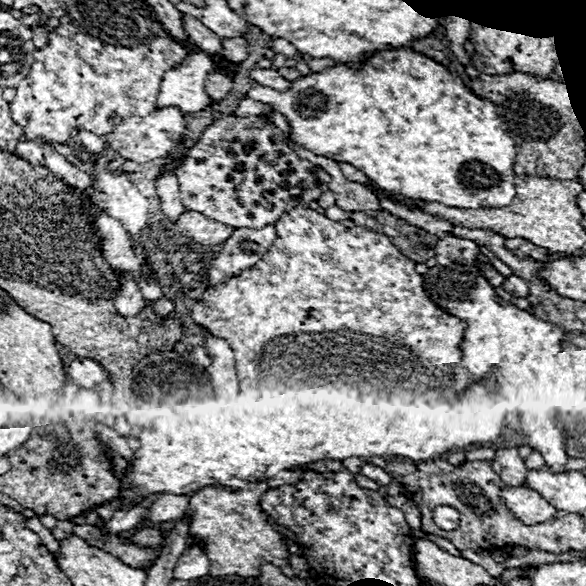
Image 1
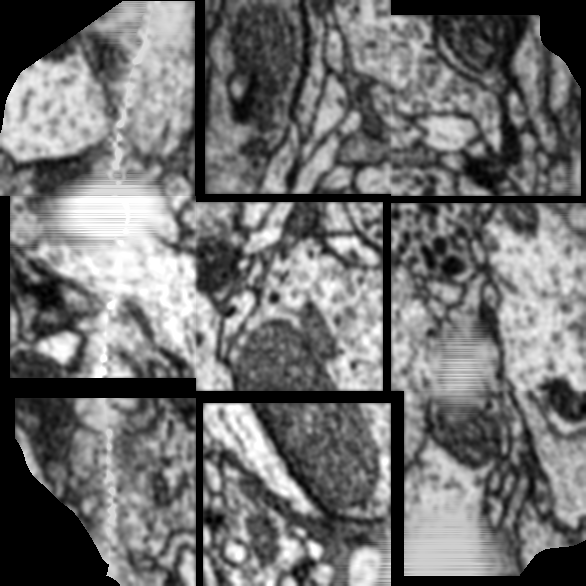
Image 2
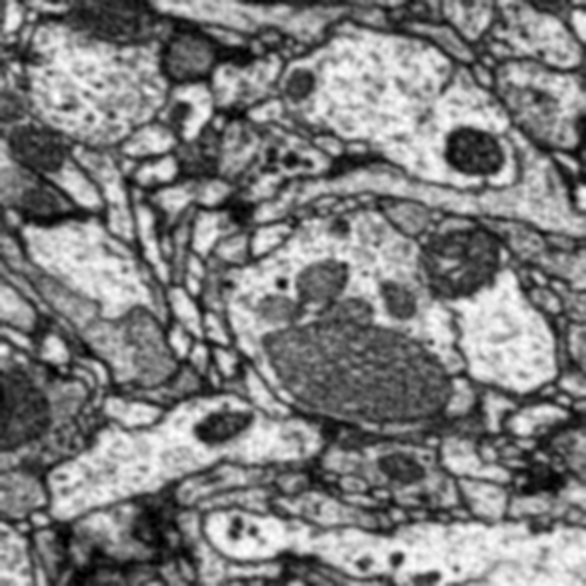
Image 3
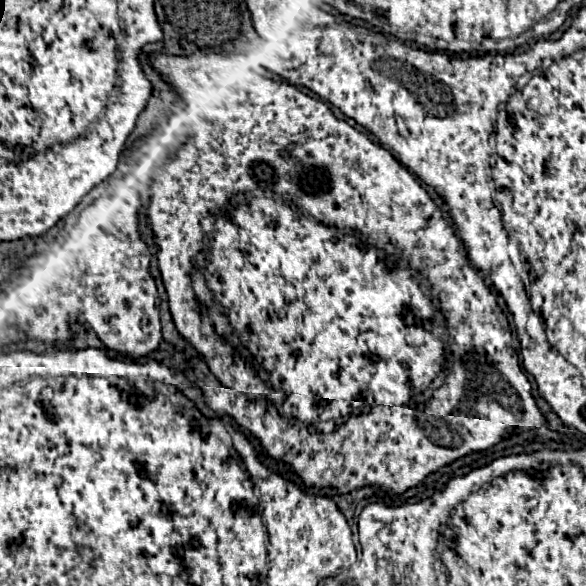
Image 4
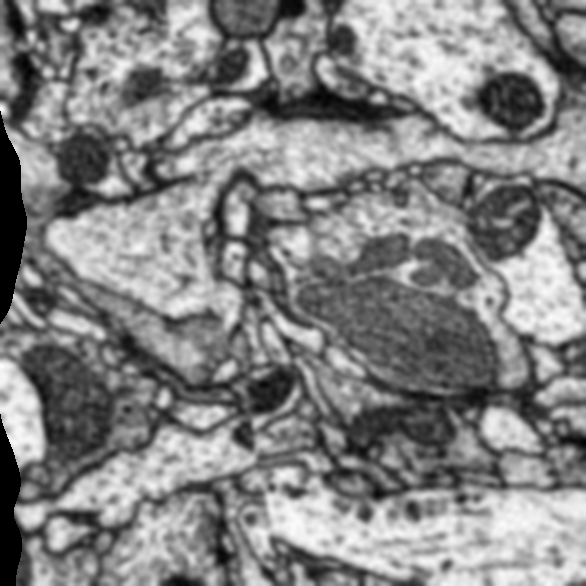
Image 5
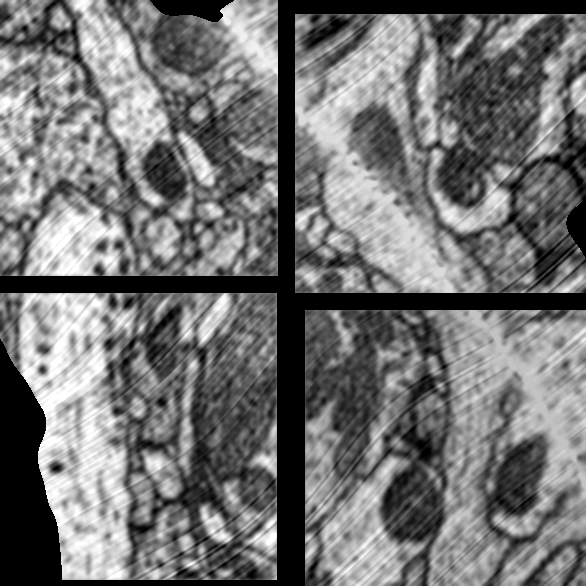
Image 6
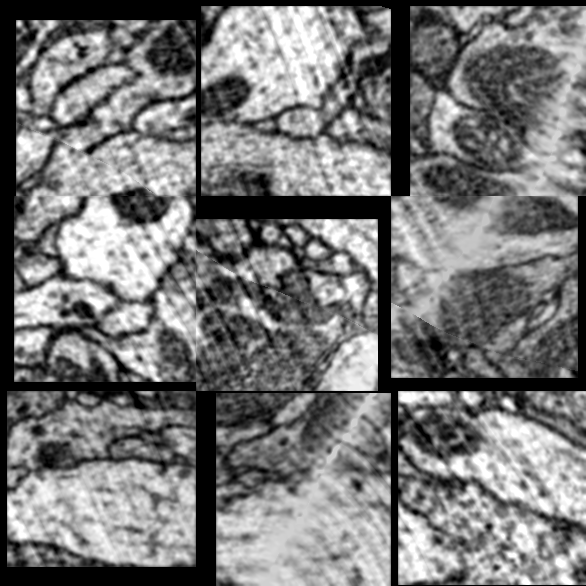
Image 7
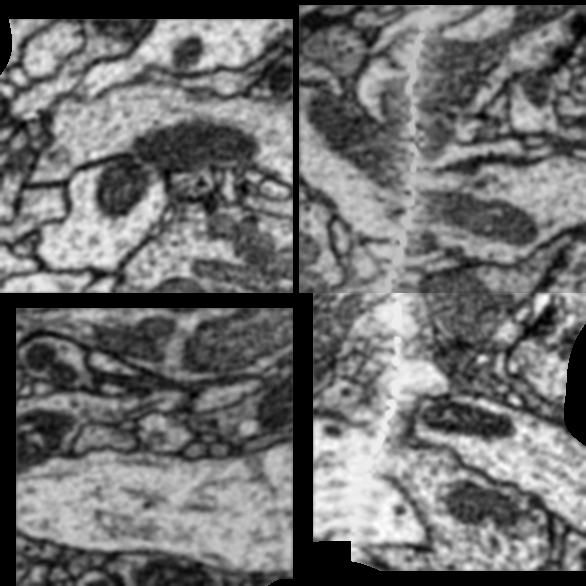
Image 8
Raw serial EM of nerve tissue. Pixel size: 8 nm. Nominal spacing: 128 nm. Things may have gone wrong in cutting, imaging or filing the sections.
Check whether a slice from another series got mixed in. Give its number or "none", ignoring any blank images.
4

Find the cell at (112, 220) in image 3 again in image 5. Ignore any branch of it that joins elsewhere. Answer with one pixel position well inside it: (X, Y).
(135, 164)

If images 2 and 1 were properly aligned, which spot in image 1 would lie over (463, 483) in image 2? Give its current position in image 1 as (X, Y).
(485, 304)

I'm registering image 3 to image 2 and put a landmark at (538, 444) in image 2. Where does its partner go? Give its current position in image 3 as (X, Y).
(513, 216)

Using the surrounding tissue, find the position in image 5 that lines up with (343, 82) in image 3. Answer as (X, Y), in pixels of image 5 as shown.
(387, 36)

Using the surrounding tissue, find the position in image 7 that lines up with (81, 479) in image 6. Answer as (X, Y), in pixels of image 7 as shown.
(140, 503)

